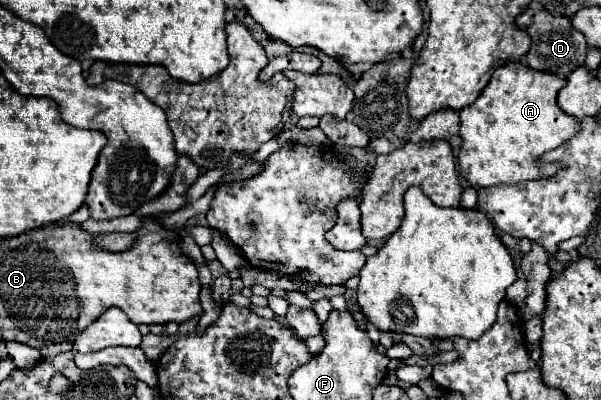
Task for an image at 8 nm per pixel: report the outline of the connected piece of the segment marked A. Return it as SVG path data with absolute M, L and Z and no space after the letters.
M506 63L498 67L490 79L490 83L482 89L480 97L464 107L460 111L460 137L462 137L462 147L458 153L458 165L460 165L460 175L474 187L492 187L498 183L520 183L520 181L530 181L530 179L548 179L554 173L560 171L560 165L552 163L540 163L540 157L568 141L572 135L580 131L578 119L572 115L564 113L558 103L558 91L566 85L566 79L560 75L552 73L540 73L532 71L522 63Z

